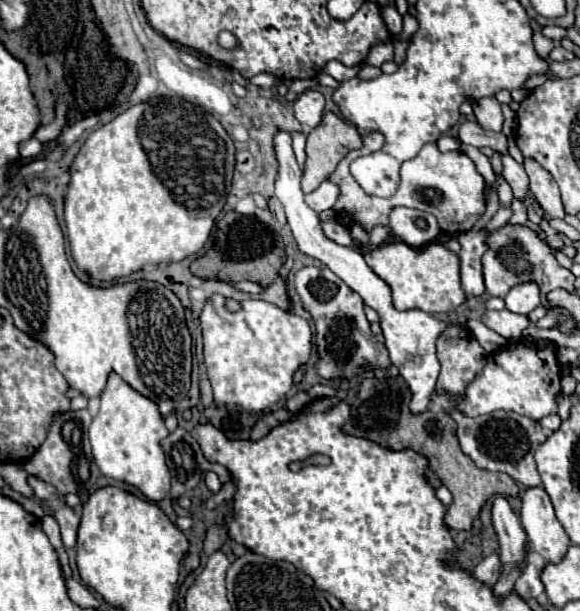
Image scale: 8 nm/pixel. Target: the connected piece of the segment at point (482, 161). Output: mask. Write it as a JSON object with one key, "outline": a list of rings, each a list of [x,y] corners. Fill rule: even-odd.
{"outline":[[[462,145],[462,153],[468,155],[468,157],[474,161],[478,173],[484,177],[484,181],[486,181],[486,197],[488,197],[488,193],[490,193],[490,189],[492,189],[492,167],[490,167],[488,157],[482,155],[478,149],[472,149],[470,145]]]}

